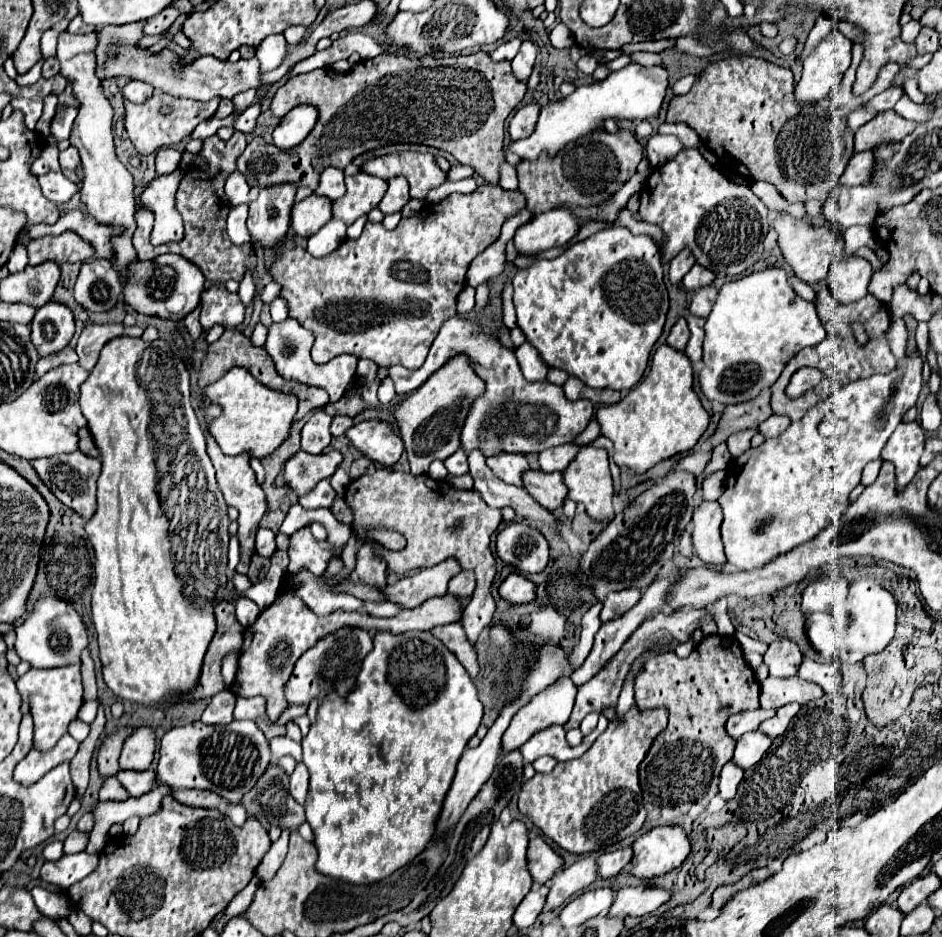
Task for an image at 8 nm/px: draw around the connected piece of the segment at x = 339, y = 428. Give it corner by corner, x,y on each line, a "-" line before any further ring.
335,415
333,417
333,427
331,427
331,435
333,437
339,437
339,435
343,435
349,427
353,425
353,419
351,417
347,417
347,415

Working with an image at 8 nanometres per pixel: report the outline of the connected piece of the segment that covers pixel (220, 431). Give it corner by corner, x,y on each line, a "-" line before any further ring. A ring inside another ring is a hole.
233,367
217,383
205,387
205,397
223,407
223,413
209,425
209,431
219,443
221,451
225,455
239,455
249,451
257,459
271,455
289,437
299,403
295,395
261,387
261,383
257,383
257,379
253,379
253,375
249,375
249,371
243,367

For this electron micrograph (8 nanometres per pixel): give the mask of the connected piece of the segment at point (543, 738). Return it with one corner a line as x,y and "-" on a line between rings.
600,714
595,731
587,739
583,739
583,743
579,747
569,747
569,743
565,741
565,729
563,727
549,727
549,729
541,731
539,735
533,735
533,739
529,739
529,743
525,743
521,747
523,759
525,759
525,763
531,763
543,755
553,755
553,757
557,757
557,761
575,759
577,755
583,753
583,749
587,749
587,745
593,743
593,739
599,733
605,731
608,723
607,718

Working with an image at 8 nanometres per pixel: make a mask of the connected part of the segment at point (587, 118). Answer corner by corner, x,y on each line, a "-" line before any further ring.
629,63
627,67
609,73
609,77
603,81
581,85
571,95
549,101
545,107
541,107
541,115
533,135
529,135
527,139
511,141
509,151
519,155
521,159
537,161
543,153
553,157
567,143
577,141
579,137
591,135
595,131
601,131
607,119
641,121
641,119
657,117
667,93
667,85
669,85
669,71
665,65
643,67
637,63

